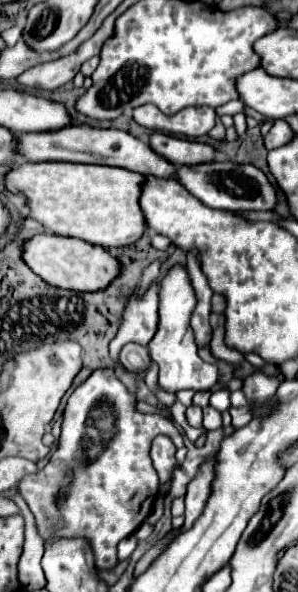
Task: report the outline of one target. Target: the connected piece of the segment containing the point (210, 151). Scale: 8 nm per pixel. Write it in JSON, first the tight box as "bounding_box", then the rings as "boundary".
{"bounding_box":[149,133,215,167],"boundary":[[[151,133],[149,147],[153,147],[155,153],[165,157],[175,167],[185,165],[185,163],[201,163],[201,161],[209,163],[213,161],[213,155],[215,155],[215,149],[205,143],[179,139],[165,133]]]}

